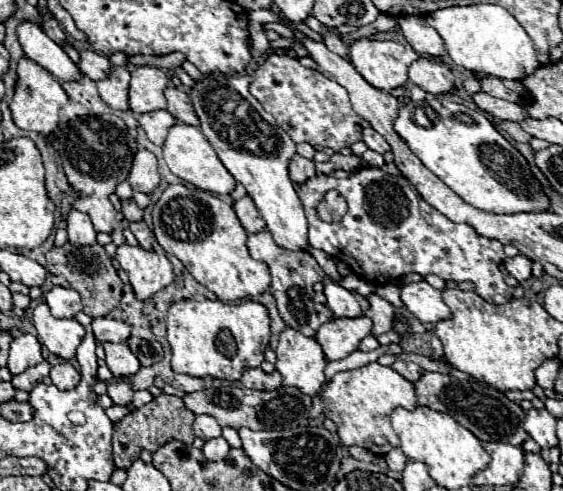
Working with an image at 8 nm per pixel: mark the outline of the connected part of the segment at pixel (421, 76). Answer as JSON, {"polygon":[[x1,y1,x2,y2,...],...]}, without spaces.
{"polygon":[[420,57,418,61,414,61,410,65,408,75,414,85,420,85,424,91,432,95,450,93,454,89,452,71,446,65,436,63,432,57]]}

